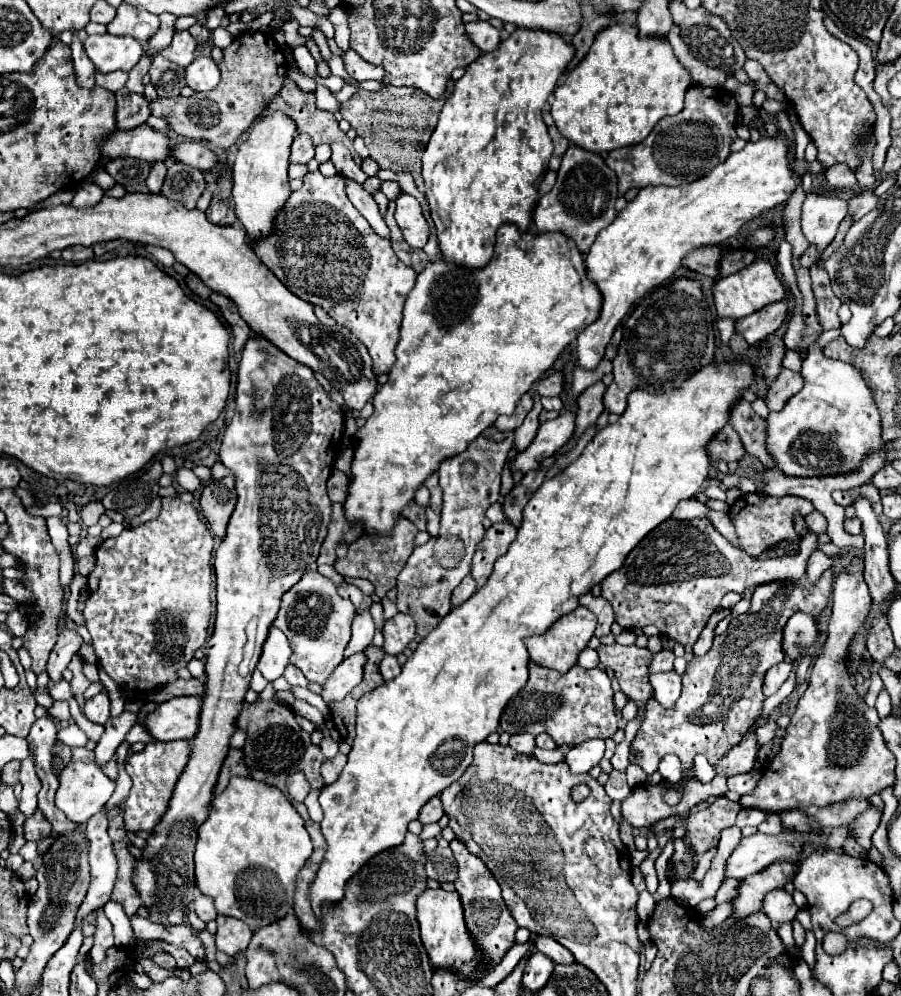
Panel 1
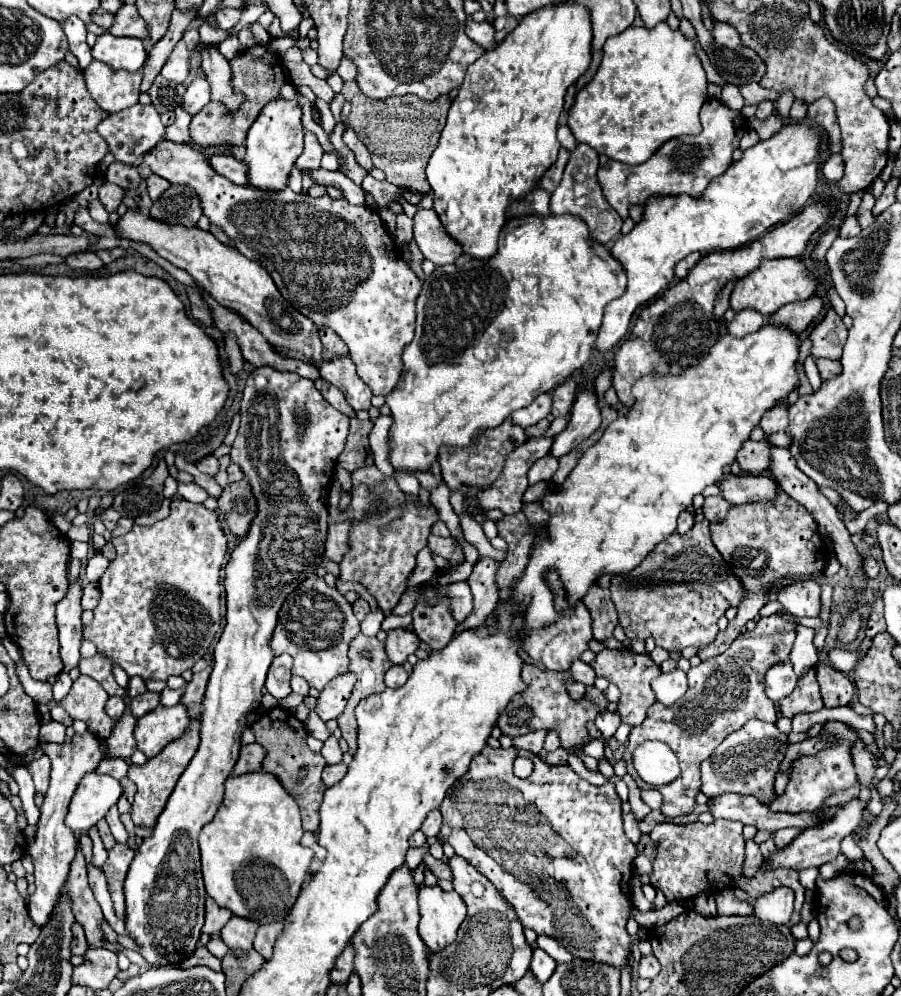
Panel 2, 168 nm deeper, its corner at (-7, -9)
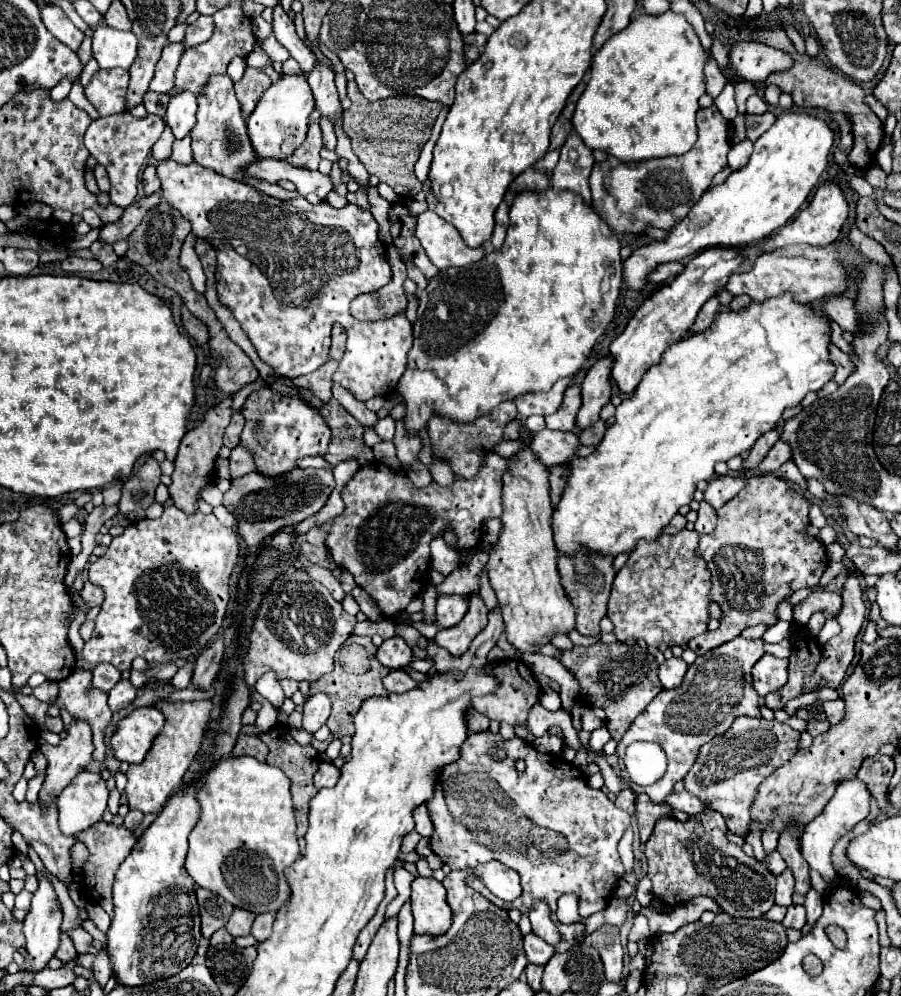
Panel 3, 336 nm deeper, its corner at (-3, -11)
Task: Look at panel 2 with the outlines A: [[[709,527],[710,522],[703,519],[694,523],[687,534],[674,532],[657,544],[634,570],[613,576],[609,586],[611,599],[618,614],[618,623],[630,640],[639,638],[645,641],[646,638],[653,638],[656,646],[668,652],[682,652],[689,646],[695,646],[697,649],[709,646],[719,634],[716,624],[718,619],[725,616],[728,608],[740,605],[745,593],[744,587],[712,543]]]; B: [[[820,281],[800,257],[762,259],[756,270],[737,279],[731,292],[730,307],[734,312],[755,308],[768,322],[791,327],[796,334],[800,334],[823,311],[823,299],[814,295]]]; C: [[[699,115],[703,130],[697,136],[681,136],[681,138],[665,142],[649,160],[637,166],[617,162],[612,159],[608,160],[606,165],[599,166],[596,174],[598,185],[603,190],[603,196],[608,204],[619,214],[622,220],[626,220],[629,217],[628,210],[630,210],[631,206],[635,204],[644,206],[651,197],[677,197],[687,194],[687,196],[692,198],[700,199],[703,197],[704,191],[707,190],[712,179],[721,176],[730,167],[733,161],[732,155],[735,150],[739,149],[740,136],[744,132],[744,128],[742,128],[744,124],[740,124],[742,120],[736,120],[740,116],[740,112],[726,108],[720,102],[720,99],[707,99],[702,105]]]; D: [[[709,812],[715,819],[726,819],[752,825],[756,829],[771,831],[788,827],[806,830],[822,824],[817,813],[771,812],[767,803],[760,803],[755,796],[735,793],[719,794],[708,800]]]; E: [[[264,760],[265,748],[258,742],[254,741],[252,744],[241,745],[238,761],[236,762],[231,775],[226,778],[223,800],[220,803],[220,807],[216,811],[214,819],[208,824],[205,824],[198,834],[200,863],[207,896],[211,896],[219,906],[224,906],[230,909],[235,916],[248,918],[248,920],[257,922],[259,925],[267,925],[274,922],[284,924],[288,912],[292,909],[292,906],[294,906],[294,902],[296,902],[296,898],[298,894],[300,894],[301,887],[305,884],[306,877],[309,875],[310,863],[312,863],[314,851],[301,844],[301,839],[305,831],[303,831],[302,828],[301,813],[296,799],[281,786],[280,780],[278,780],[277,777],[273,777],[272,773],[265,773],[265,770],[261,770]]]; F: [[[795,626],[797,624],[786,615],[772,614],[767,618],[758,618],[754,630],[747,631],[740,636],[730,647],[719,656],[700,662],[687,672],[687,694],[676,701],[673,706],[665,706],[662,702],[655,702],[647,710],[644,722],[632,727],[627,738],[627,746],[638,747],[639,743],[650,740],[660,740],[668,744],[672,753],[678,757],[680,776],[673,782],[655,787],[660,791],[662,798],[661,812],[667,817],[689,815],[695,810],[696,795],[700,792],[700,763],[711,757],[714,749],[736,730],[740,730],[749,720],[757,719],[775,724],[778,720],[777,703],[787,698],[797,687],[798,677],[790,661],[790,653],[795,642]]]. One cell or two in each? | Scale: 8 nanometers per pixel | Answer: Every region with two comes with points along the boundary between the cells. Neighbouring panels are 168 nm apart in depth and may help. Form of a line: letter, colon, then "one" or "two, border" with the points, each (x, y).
A: one
B: two, border (813, 295), (782, 305), (766, 318)
C: one
D: one
E: two, border (260, 770), (257, 769), (240, 775), (231, 775)
F: two, border (788, 659), (786, 658), (772, 665), (763, 676), (763, 691), (776, 703)

